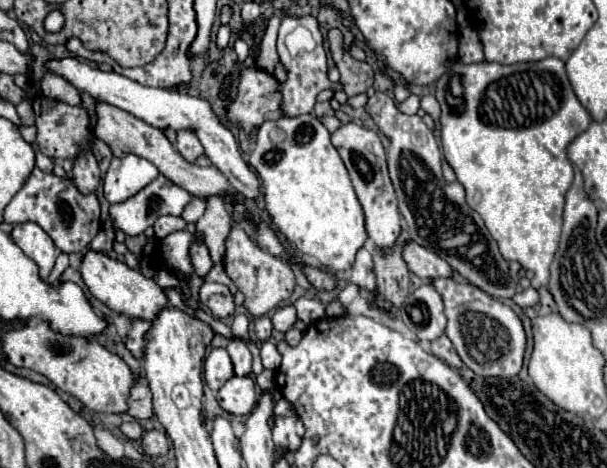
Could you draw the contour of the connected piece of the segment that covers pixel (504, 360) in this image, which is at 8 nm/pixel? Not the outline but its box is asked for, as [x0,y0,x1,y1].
[433,279,525,377]

